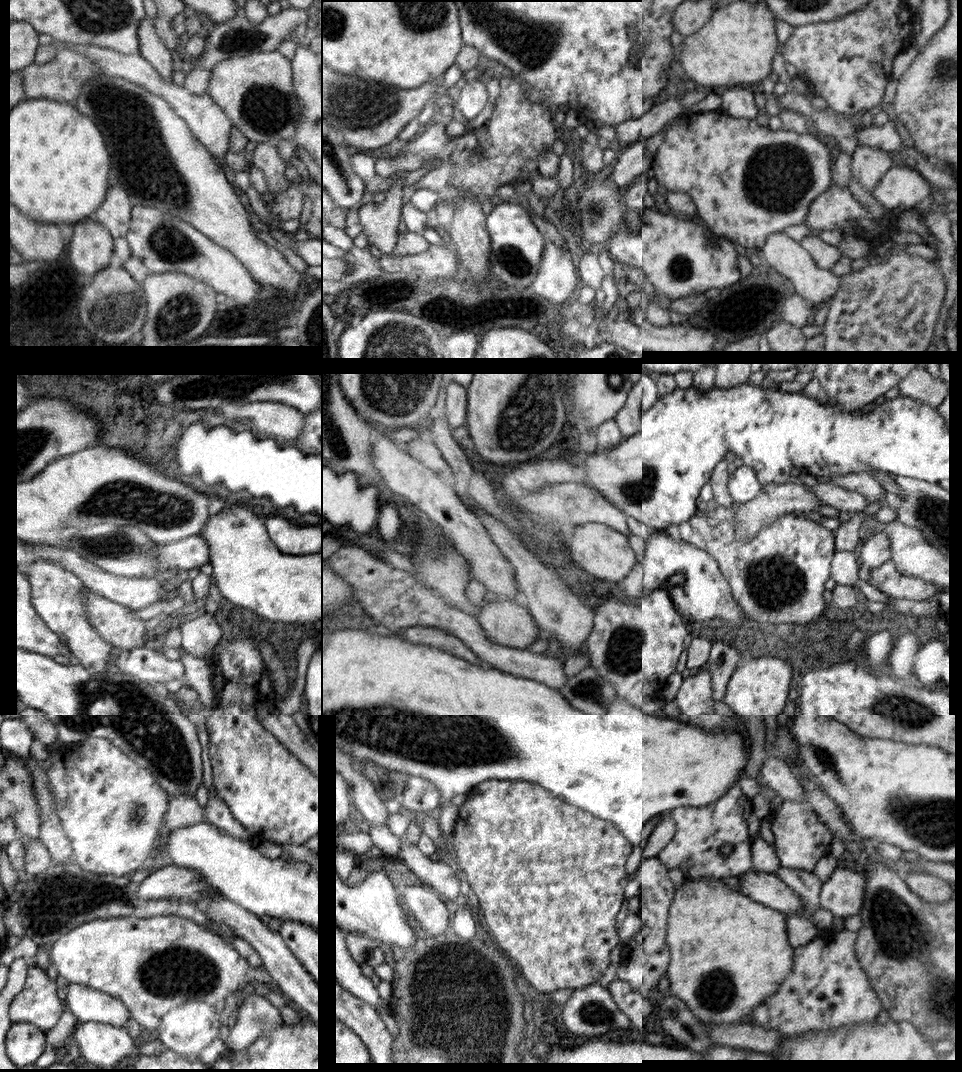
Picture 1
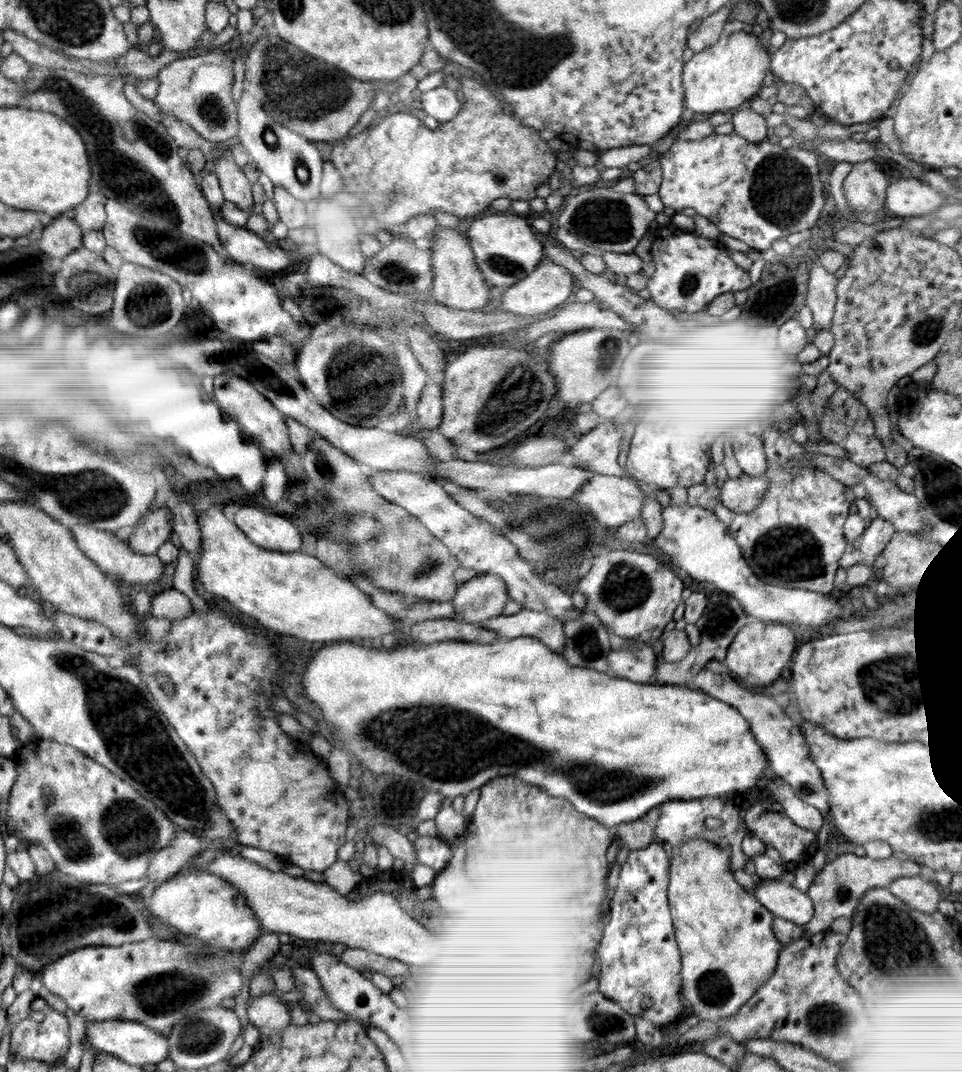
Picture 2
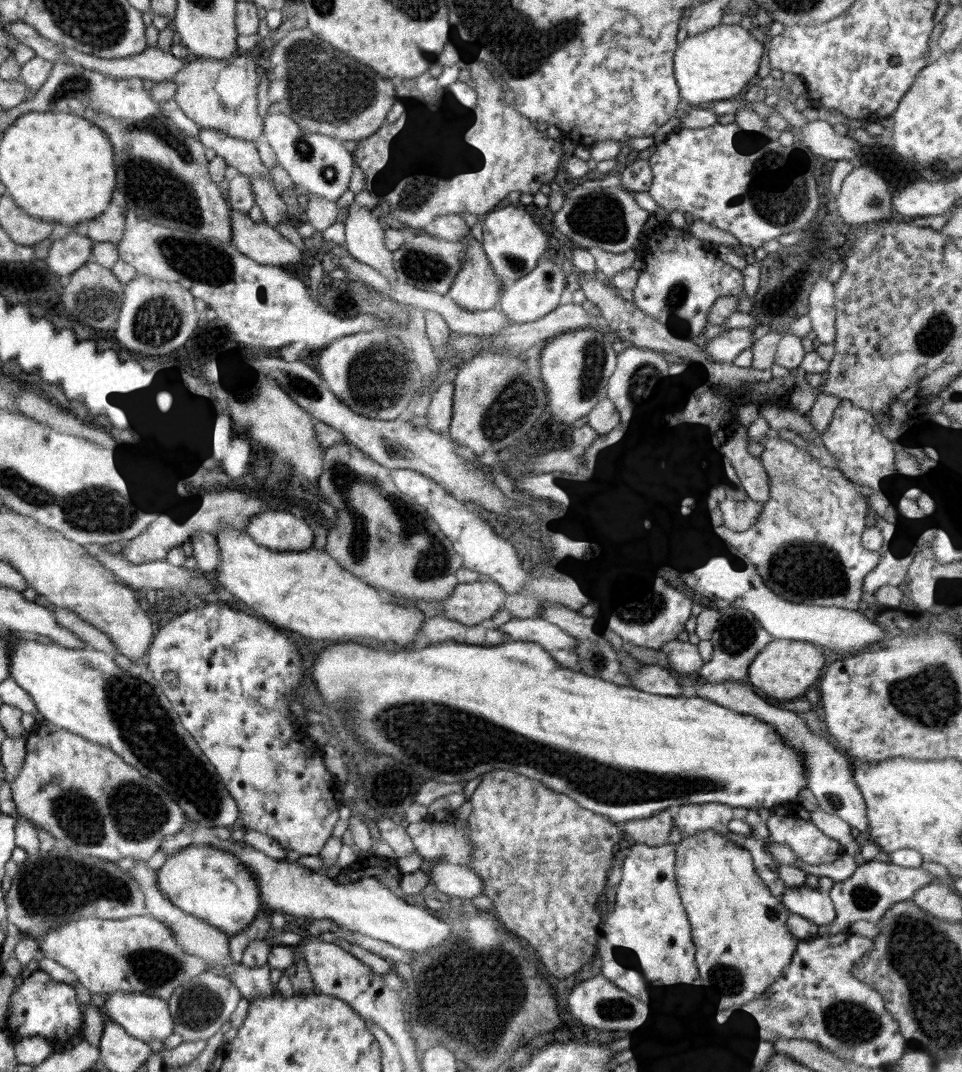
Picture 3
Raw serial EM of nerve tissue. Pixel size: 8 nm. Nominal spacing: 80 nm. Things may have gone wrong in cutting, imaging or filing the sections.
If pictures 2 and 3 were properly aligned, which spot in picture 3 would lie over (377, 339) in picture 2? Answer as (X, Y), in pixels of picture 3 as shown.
(402, 334)

